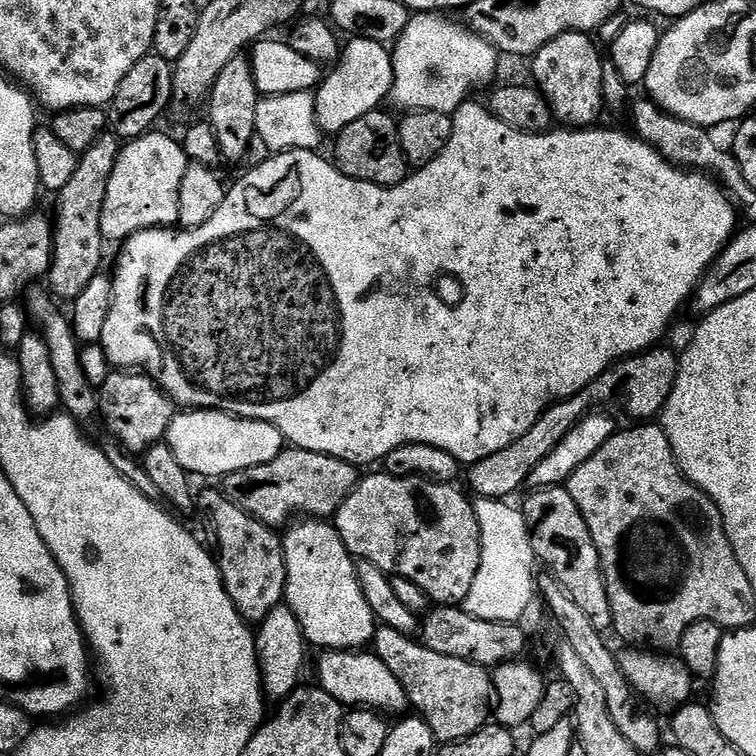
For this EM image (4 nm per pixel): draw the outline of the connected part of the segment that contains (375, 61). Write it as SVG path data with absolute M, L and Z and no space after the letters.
M353 36L343 45L339 60L336 61L332 72L323 77L320 87L315 89L316 121L321 133L335 134L346 130L350 122L358 122L362 114L370 114L381 107L383 100L387 101L392 95L394 86L394 66L392 65L391 51L383 43L372 41L370 38Z

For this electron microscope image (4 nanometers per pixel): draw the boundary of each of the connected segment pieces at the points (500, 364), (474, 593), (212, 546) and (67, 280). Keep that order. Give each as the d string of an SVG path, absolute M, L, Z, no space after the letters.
M461 103L460 109L451 113L452 133L450 142L446 142L446 150L442 150L442 154L438 154L434 162L430 162L425 168L415 169L401 184L395 184L392 188L379 188L377 184L343 176L331 159L323 160L319 156L319 151L296 148L292 152L269 155L269 160L264 160L257 168L250 169L233 188L231 185L225 191L224 200L218 206L218 210L214 210L214 214L201 228L185 228L180 231L172 228L147 228L145 232L128 237L123 241L121 248L124 249L116 260L116 276L111 277L112 305L100 339L109 365L116 370L142 370L143 375L150 377L153 384L181 409L213 408L215 412L228 412L231 416L241 416L243 420L270 422L284 435L285 441L291 447L342 458L357 466L372 464L375 460L376 463L383 461L384 457L390 454L390 450L398 450L398 446L407 444L438 446L438 450L454 454L454 458L459 460L461 465L471 466L482 458L490 458L490 454L498 454L498 450L506 450L510 442L526 434L526 430L530 430L530 426L534 426L541 414L556 401L578 394L578 390L590 386L590 382L594 382L598 374L602 374L621 360L627 360L629 356L639 356L641 352L647 352L649 348L659 345L663 341L660 339L667 334L672 319L679 314L680 307L683 304L685 307L691 301L696 287L700 285L700 279L708 272L708 267L720 257L722 249L738 231L737 209L726 195L725 189L705 173L677 168L675 164L666 160L662 153L635 135L611 132L608 128L600 128L601 126L526 134L506 126L506 122L502 122L494 113L488 111L483 103L472 103Z
M477 499L474 507L480 531L480 565L478 574L474 574L474 586L470 586L470 594L466 594L462 607L474 618L486 618L490 622L523 621L532 596L534 600L534 557L528 519L508 500Z
M219 487L199 493L196 496L195 511L208 512L208 521L204 524L204 532L208 535L206 544L216 565L220 567L220 577L226 594L230 594L230 602L234 602L238 614L249 625L260 625L270 610L285 603L286 558L283 539L277 529L258 522L246 514L246 510L230 502L230 498Z
M105 134L90 146L90 150L79 153L76 169L70 182L55 193L56 216L52 229L52 264L46 277L47 287L60 302L71 302L90 286L96 276L101 275L100 263L104 260L106 241L102 235L102 202L106 202L106 186L110 186L110 174L114 170L114 162L118 162L118 154L122 141L115 134Z

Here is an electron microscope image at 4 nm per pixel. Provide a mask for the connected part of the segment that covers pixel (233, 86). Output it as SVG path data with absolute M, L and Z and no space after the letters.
M238 55L230 62L226 62L226 66L222 66L222 74L218 74L214 86L206 97L206 105L208 104L206 122L214 130L216 145L219 146L220 155L225 161L242 159L247 154L252 140L254 144L257 139L256 119L258 102L261 98L256 90L251 59Z

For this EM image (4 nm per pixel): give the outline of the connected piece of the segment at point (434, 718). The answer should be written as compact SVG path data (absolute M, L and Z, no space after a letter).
M383 626L377 627L376 637L373 638L370 648L378 658L382 658L382 662L386 662L390 674L394 674L394 678L398 678L398 682L402 682L402 686L408 695L409 705L417 713L422 714L422 719L430 726L430 730L436 735L437 741L461 740L489 723L488 711L493 711L494 708L493 673L489 669L478 666L474 662L466 662L462 658L450 658L446 654L434 654L434 650L430 650L419 639L403 636L398 634L398 630L390 630Z

